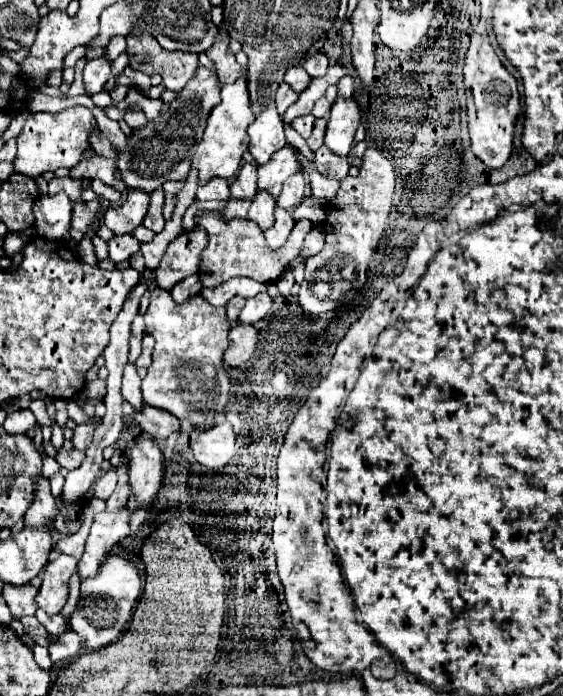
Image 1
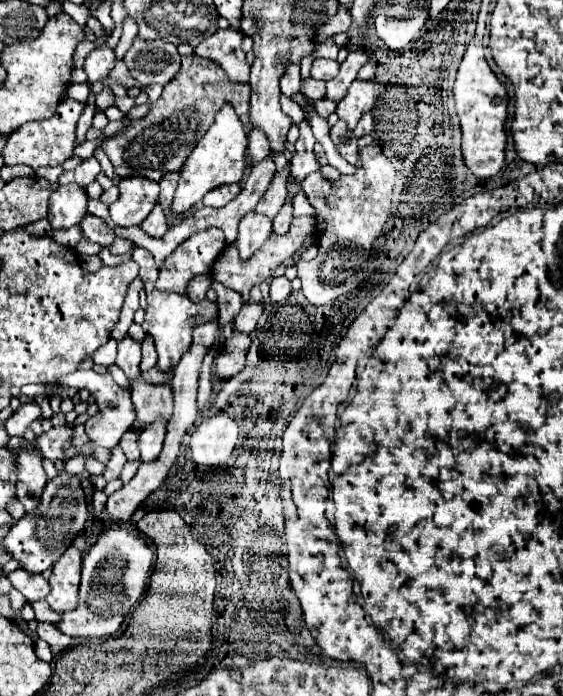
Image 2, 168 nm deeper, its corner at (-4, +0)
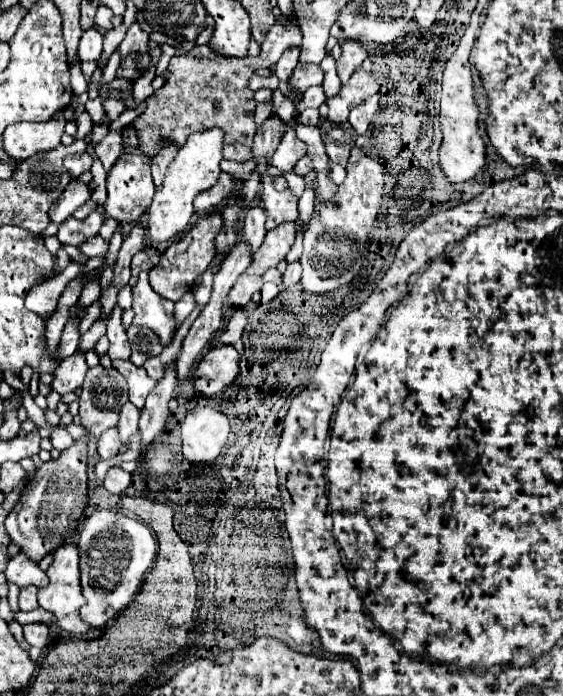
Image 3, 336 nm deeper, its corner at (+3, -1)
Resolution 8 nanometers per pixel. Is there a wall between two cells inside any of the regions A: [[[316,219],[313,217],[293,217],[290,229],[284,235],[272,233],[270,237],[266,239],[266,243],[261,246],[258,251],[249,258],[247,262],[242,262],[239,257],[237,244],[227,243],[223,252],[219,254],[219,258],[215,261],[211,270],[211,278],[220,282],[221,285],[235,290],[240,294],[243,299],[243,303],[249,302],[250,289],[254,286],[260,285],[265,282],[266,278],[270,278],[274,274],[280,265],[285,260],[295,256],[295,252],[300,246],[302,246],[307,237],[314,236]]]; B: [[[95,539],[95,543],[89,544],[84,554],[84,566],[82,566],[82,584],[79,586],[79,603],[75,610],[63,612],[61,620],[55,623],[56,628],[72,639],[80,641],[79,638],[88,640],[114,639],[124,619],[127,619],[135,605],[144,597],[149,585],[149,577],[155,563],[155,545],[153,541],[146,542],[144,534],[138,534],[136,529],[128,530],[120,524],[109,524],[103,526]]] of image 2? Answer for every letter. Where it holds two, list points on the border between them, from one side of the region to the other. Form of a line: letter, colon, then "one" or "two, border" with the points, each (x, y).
A: one
B: one

